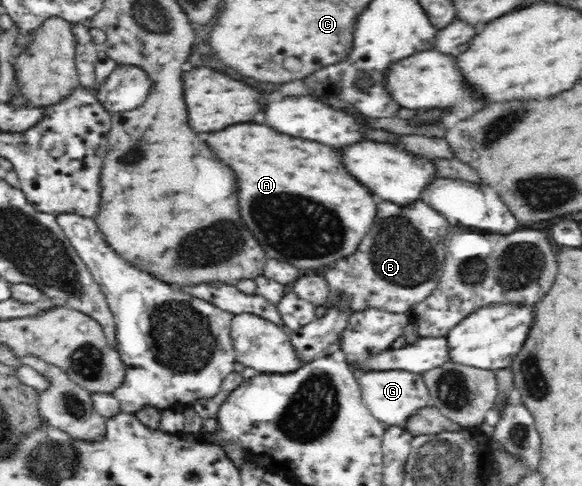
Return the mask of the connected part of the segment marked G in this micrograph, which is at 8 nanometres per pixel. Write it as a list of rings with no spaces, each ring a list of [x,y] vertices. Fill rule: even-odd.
[[[374,371],[355,373],[363,404],[384,427],[401,427],[423,407],[429,406],[430,391],[422,376],[406,371]]]

